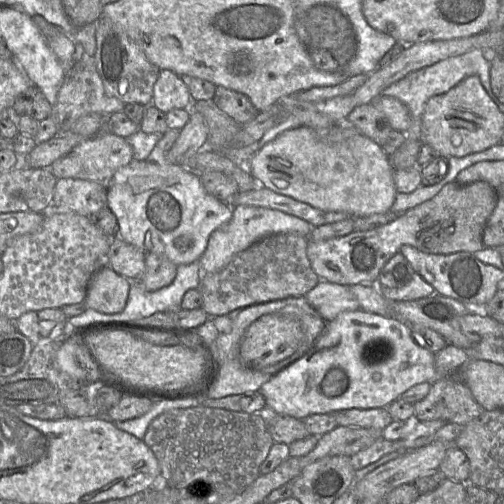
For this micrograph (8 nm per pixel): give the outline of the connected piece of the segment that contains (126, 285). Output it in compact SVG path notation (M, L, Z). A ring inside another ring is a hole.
M109 265L91 278L86 294L88 308L103 314L117 314L126 306L131 281L117 274Z

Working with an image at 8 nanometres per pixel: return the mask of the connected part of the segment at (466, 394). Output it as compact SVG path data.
M457 373L431 384L427 396L415 402L414 408L420 422L441 419L463 427L484 411Z

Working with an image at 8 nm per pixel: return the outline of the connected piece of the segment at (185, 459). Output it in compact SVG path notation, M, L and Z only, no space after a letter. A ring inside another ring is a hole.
M202 405L172 409L160 414L149 425L143 441L158 460L161 479L164 479L170 487L185 489L200 478L208 481L212 491L216 491L218 495L240 493L252 484L261 475L260 466L274 444L268 429L267 414L248 414Z

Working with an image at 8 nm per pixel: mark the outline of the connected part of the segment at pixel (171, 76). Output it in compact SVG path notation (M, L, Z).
M160 70L153 87L152 105L163 113L191 107L193 101L189 88L182 78L171 70Z

